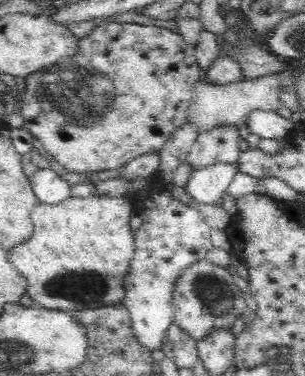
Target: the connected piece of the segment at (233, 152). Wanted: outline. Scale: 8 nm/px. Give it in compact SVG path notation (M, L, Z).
M220 126L201 132L191 146L185 162L194 170L215 163L235 163L241 152L237 144L240 139L239 128L233 126Z

